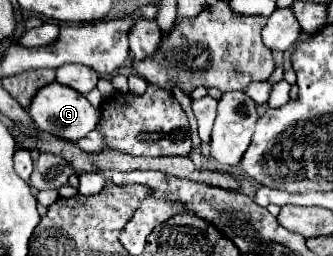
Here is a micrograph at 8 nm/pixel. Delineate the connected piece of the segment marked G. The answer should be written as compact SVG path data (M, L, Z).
M52 82L46 88L40 88L38 96L34 96L34 100L32 100L30 108L28 108L28 114L30 114L30 118L34 120L34 124L40 130L44 130L44 132L48 132L52 136L70 140L70 142L76 142L76 140L84 138L100 122L100 110L94 108L86 100L86 96L82 96L80 92L68 88L68 86L60 84L60 82Z

